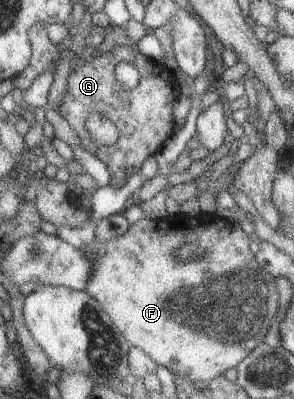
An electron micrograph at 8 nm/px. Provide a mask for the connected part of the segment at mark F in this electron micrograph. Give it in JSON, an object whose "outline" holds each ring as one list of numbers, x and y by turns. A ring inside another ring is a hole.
{"outline":[[200,212,194,217,185,215,184,213,175,213,165,216,162,219,140,219,132,224,128,224,126,232,115,236,105,242,100,242,96,238,93,243,78,250,90,263,90,278,87,278,84,290,101,308,106,311,110,318,113,328,121,334,121,336,135,348,141,349,149,358,153,359,157,365,164,366,175,377,187,378,189,381,209,383,209,380,221,375,228,368,234,368,236,364,247,356,250,350,253,350,262,338,265,336,267,329,273,322,275,314,277,314,277,298,278,292,272,277,266,273,256,261,255,255,249,251,247,246,250,238,237,223,228,219,221,219,216,213],[185,243,197,245,204,250,201,257,196,257,187,262,179,262,174,258,176,248]]}

